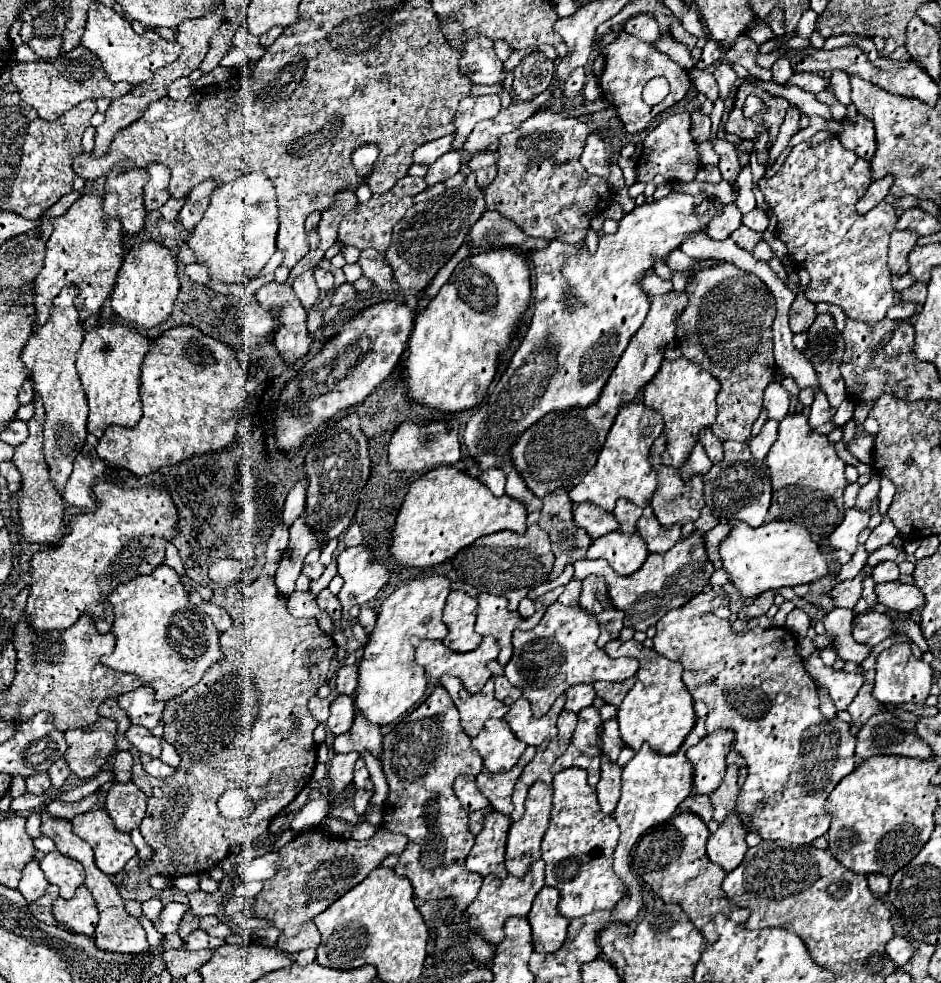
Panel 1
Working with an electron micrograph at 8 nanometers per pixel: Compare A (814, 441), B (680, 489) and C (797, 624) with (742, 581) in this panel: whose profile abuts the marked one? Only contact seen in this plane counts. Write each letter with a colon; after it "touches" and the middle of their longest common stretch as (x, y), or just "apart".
A: touches (794, 522)
B: apart
C: apart

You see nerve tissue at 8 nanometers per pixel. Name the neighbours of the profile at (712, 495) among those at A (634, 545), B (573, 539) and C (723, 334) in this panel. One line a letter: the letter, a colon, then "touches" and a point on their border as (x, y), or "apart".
A: apart
B: apart
C: touches (735, 441)

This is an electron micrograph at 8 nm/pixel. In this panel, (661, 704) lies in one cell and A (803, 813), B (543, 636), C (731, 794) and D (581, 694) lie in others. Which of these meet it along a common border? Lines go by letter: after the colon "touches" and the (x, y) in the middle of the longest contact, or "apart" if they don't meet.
A: touches (681, 672)
B: touches (624, 656)
C: apart
D: apart

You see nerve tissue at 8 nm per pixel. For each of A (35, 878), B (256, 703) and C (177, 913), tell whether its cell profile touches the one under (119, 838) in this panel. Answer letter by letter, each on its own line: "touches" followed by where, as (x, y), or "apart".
A: apart
B: touches (123, 866)
C: apart

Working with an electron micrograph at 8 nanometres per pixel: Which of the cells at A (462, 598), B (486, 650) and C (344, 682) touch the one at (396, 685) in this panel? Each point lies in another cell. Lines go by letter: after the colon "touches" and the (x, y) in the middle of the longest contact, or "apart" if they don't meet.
A: touches (442, 615)
B: touches (414, 652)
C: touches (357, 679)

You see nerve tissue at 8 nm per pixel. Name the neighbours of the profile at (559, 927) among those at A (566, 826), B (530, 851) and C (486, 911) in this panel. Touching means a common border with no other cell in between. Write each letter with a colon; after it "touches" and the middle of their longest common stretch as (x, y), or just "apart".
A: touches (558, 901)
B: apart
C: touches (533, 900)

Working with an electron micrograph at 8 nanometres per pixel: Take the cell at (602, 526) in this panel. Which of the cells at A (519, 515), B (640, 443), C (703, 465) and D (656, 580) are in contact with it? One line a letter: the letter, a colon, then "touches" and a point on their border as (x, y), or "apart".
A: apart
B: touches (594, 503)
C: apart
D: apart

